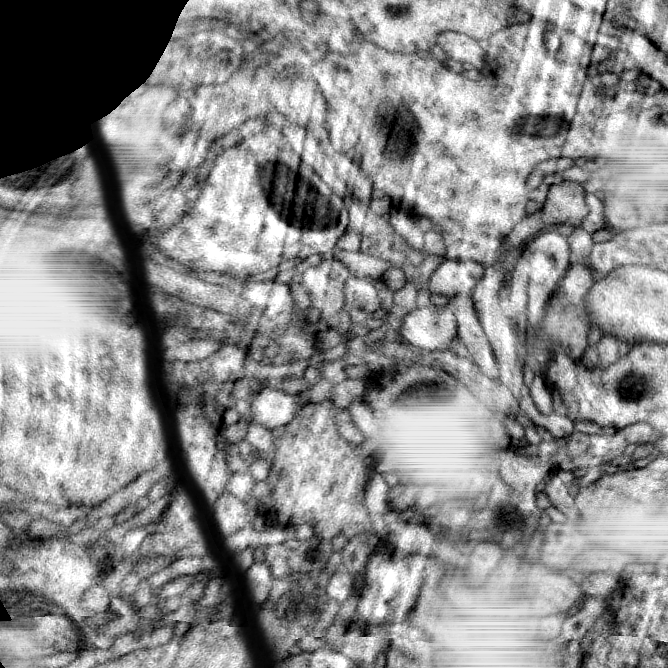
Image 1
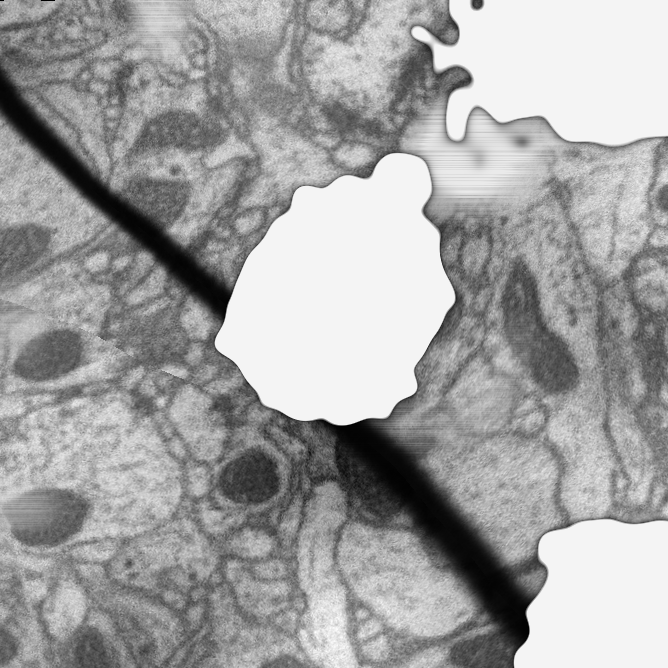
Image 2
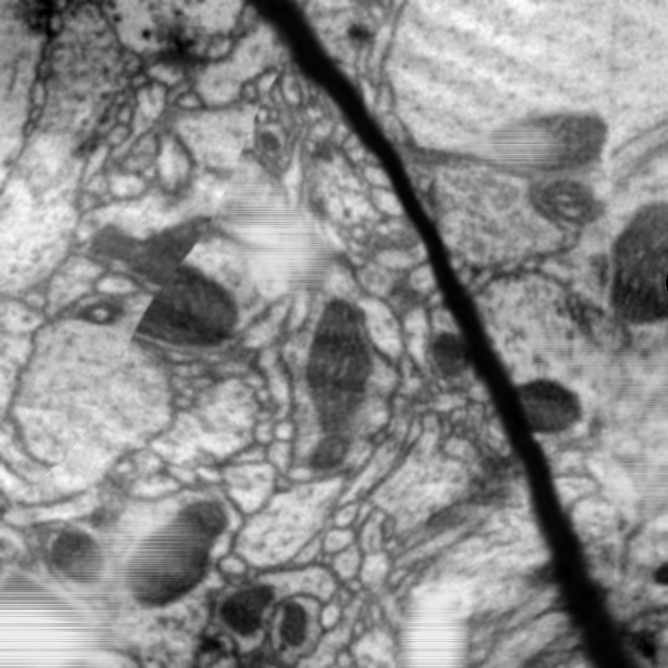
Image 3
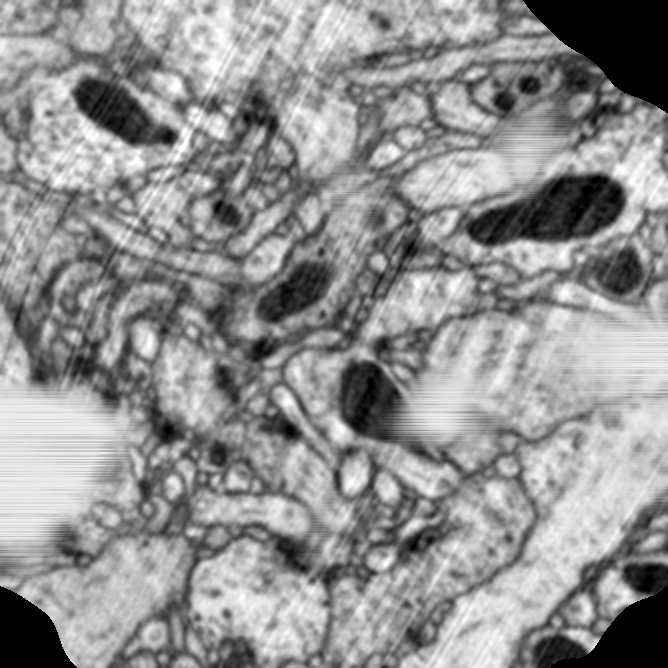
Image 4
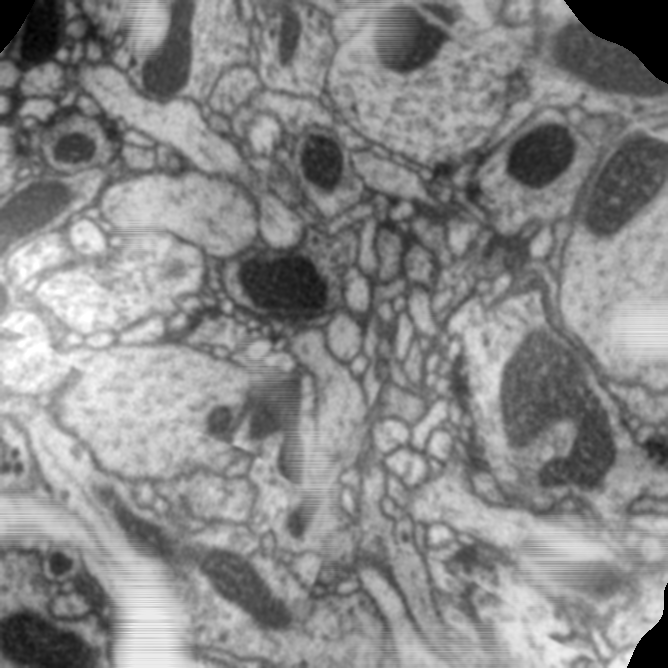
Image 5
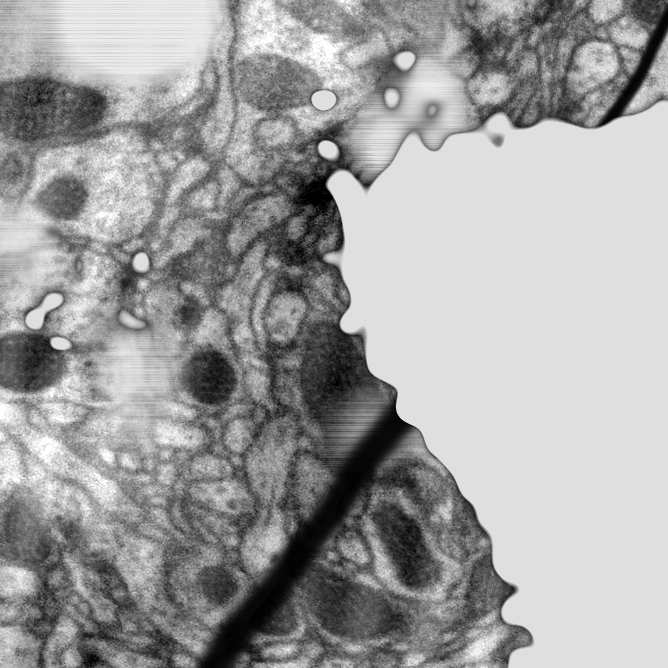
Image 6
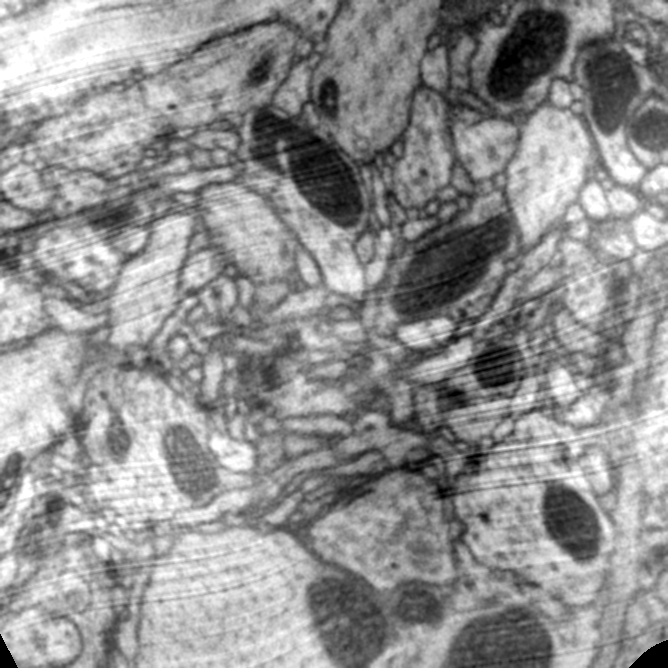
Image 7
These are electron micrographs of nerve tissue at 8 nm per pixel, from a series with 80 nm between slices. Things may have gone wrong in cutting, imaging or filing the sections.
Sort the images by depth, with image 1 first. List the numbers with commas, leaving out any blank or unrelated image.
1, 4, 3, 7, 6, 2, 5

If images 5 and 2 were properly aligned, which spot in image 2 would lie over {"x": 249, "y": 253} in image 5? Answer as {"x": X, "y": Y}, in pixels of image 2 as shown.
{"x": 372, "y": 511}

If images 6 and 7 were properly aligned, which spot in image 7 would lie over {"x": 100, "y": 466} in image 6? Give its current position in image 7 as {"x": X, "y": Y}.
{"x": 620, "y": 424}

